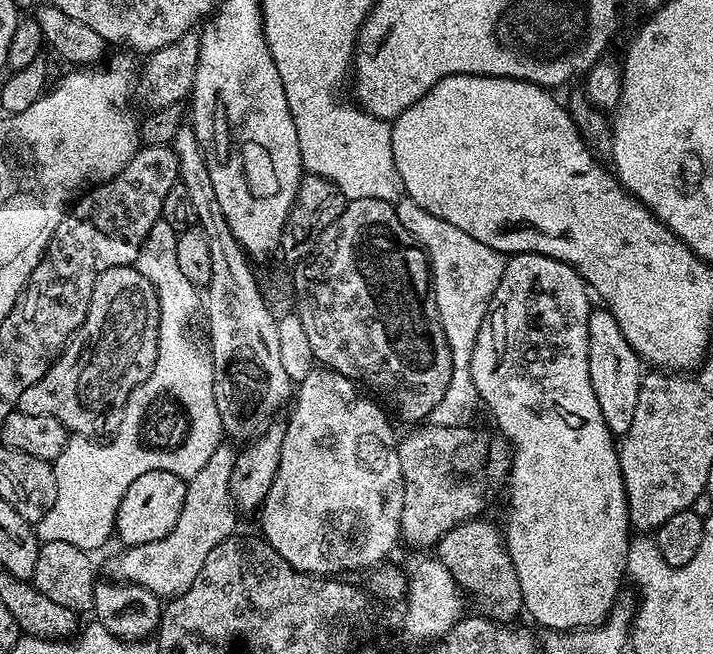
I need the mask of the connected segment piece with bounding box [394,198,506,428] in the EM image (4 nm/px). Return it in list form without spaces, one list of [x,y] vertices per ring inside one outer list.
[[[401,198],[395,201],[394,207],[398,222],[410,230],[410,234],[428,254],[432,296],[436,299],[446,344],[450,346],[450,386],[446,386],[442,402],[434,406],[430,420],[438,426],[459,428],[469,423],[472,410],[478,405],[474,378],[470,374],[470,358],[474,358],[474,342],[478,342],[478,330],[482,330],[494,290],[498,290],[498,282],[502,282],[506,256],[478,242],[478,238],[470,238],[466,230],[458,230],[458,226],[450,226],[450,222],[430,214],[430,210],[422,210],[418,202]]]

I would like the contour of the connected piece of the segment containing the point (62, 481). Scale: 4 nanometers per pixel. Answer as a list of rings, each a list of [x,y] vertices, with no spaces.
[[[160,220],[150,230],[146,242],[142,246],[140,256],[136,259],[134,267],[150,281],[156,288],[156,293],[160,298],[160,329],[158,330],[158,358],[150,378],[142,382],[140,392],[146,394],[153,392],[159,394],[162,391],[174,390],[182,397],[184,404],[188,406],[190,414],[190,434],[186,434],[186,442],[183,447],[179,447],[173,452],[152,452],[140,440],[139,431],[128,428],[120,428],[116,432],[116,437],[109,444],[96,444],[95,439],[73,435],[68,444],[62,450],[62,454],[52,464],[54,470],[54,482],[58,486],[58,498],[54,498],[54,506],[42,519],[34,525],[36,535],[41,538],[80,538],[76,536],[112,536],[116,530],[116,515],[121,498],[124,497],[125,490],[134,482],[134,478],[142,478],[150,470],[166,470],[170,474],[178,474],[186,482],[210,462],[210,454],[218,450],[218,446],[225,439],[226,433],[222,426],[222,414],[218,412],[218,402],[214,396],[214,370],[212,369],[212,357],[207,351],[204,352],[196,345],[196,340],[192,337],[192,319],[196,316],[196,311],[201,311],[202,296],[195,284],[182,274],[178,267],[178,250],[176,249],[176,238],[178,233]]]

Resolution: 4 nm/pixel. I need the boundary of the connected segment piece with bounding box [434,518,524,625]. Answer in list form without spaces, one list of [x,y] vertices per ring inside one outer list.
[[[485,518],[468,520],[454,526],[437,542],[435,555],[446,566],[460,588],[461,593],[473,596],[480,603],[479,611],[490,620],[511,625],[516,615],[524,612],[522,586],[518,586],[518,574],[508,553],[505,537]]]

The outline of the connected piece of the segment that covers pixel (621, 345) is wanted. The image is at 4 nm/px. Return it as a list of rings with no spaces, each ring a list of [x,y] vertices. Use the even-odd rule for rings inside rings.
[[[603,306],[593,307],[588,314],[588,361],[590,362],[590,386],[594,386],[594,398],[598,400],[598,410],[602,412],[602,422],[612,431],[613,437],[623,438],[630,430],[634,418],[634,409],[638,406],[638,390],[642,379],[642,361],[640,356],[626,342],[614,314]]]

